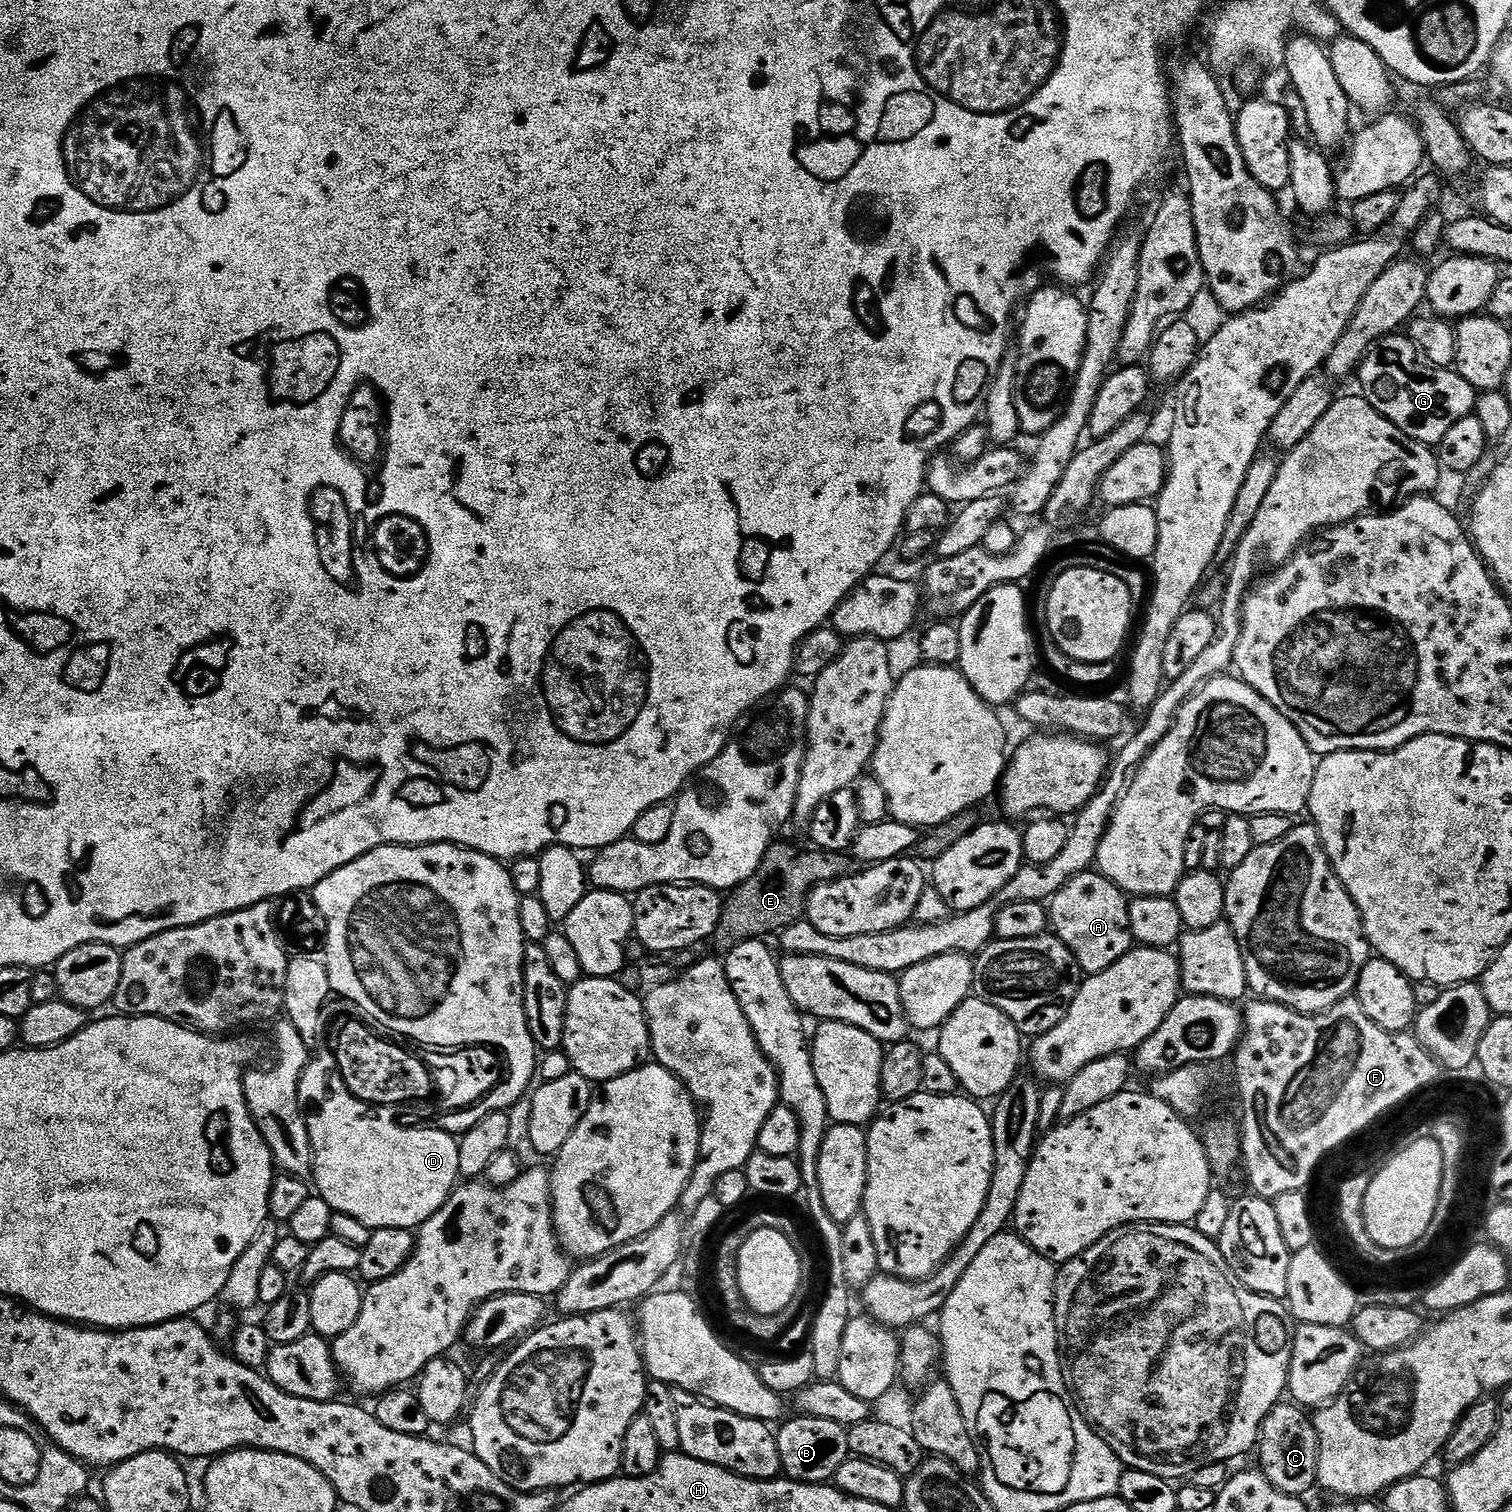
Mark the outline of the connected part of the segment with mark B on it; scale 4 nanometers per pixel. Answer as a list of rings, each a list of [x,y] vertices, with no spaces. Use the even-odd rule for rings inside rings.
[[[799,1414],[793,1417],[793,1420],[785,1419],[776,1432],[781,1473],[787,1479],[803,1484],[829,1483],[850,1458],[848,1428],[838,1422],[830,1422],[830,1418],[814,1418]]]

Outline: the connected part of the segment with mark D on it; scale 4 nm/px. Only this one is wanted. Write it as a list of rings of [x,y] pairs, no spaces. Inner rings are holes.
[[[331,1051],[324,1052],[321,1056],[313,1055],[308,1061],[306,1070],[300,1075],[300,1089],[298,1090],[298,1098],[300,1099],[300,1109],[304,1111],[304,1121],[308,1127],[310,1134],[310,1146],[312,1147],[312,1176],[314,1177],[314,1188],[320,1197],[325,1200],[333,1212],[341,1212],[342,1214],[350,1214],[350,1218],[358,1218],[358,1222],[362,1222],[366,1227],[373,1230],[378,1228],[406,1228],[409,1230],[419,1229],[421,1224],[425,1224],[429,1218],[436,1213],[444,1203],[448,1201],[448,1197],[452,1195],[457,1187],[458,1181],[461,1179],[458,1170],[458,1140],[451,1132],[443,1132],[435,1126],[427,1126],[428,1128],[403,1128],[400,1124],[395,1124],[388,1116],[379,1116],[377,1109],[366,1101],[359,1100],[344,1085],[342,1074],[339,1072],[338,1062],[332,1064],[335,1055]]]

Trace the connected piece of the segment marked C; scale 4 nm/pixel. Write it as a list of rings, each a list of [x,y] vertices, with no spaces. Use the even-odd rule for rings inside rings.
[[[1281,1402],[1273,1406],[1260,1427],[1259,1452],[1259,1471],[1278,1490],[1282,1490],[1282,1494],[1304,1498],[1311,1488],[1317,1487],[1318,1436],[1313,1417],[1301,1405]]]

